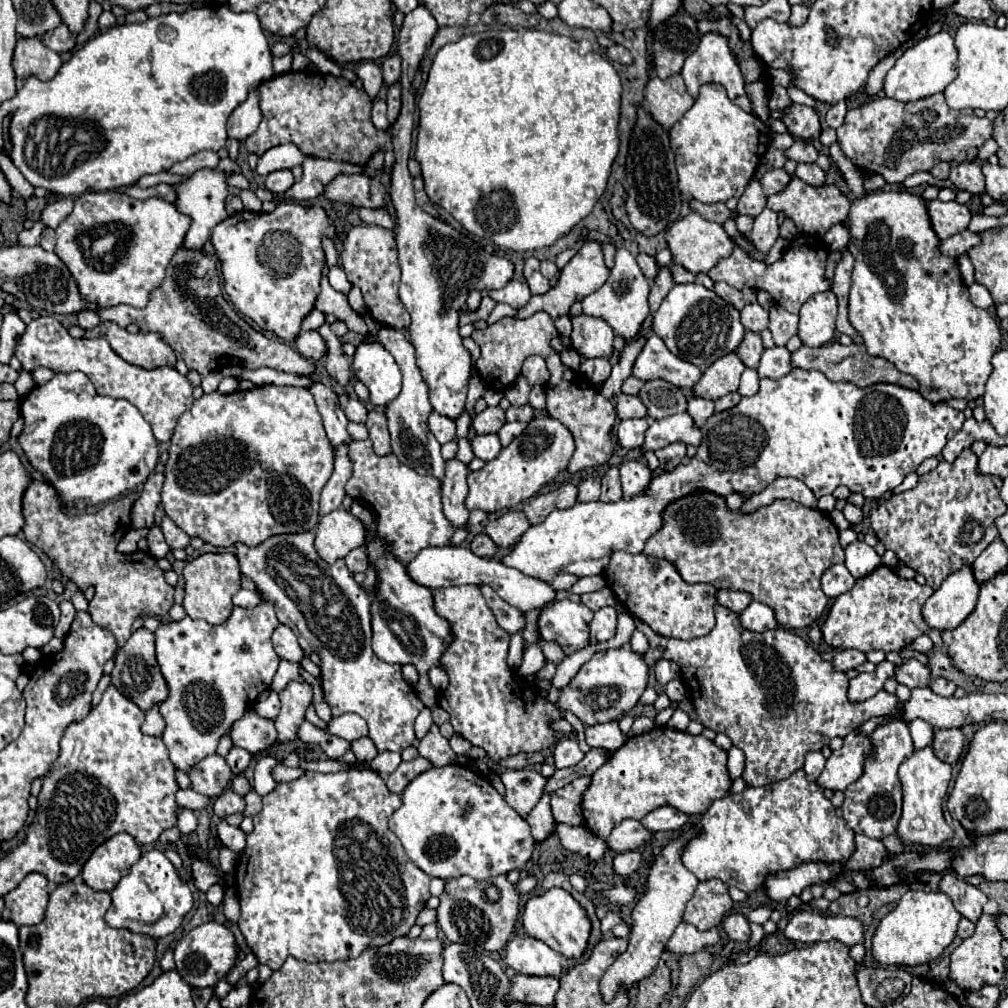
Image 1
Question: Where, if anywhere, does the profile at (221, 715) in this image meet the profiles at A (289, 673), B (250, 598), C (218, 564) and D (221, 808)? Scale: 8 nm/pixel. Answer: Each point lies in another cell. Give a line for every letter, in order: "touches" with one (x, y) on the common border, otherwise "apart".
A: touches (274, 674)
B: touches (248, 608)
C: touches (209, 621)
D: apart

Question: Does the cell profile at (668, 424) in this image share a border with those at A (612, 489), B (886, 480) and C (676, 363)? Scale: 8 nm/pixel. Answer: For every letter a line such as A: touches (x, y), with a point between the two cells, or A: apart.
A: apart
B: touches (701, 435)
C: apart

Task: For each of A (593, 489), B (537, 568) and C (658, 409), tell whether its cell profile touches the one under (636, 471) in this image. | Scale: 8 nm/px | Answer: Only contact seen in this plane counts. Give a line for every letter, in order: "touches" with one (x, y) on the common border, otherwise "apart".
A: apart
B: touches (633, 497)
C: apart

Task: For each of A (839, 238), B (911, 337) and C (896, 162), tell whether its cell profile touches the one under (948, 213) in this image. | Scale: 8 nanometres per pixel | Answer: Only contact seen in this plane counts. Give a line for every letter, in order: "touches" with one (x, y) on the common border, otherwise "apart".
A: apart
B: touches (930, 222)
C: apart

